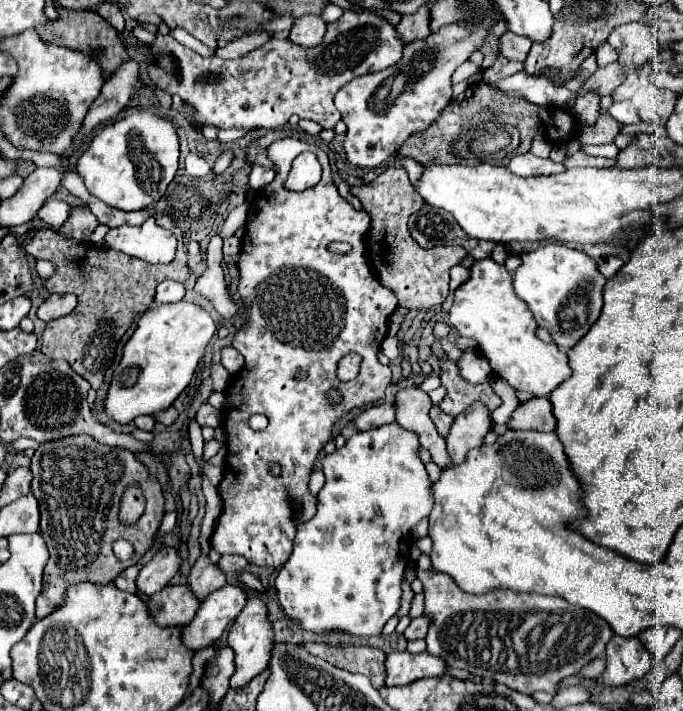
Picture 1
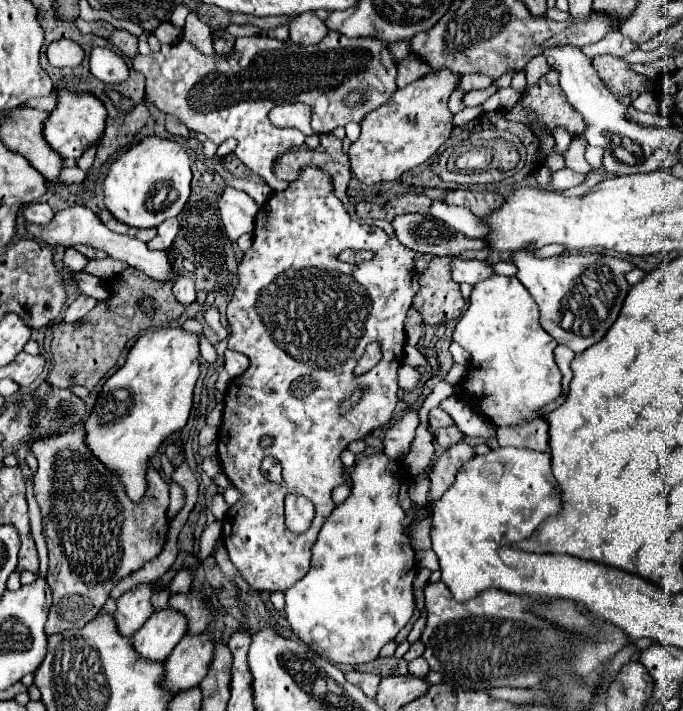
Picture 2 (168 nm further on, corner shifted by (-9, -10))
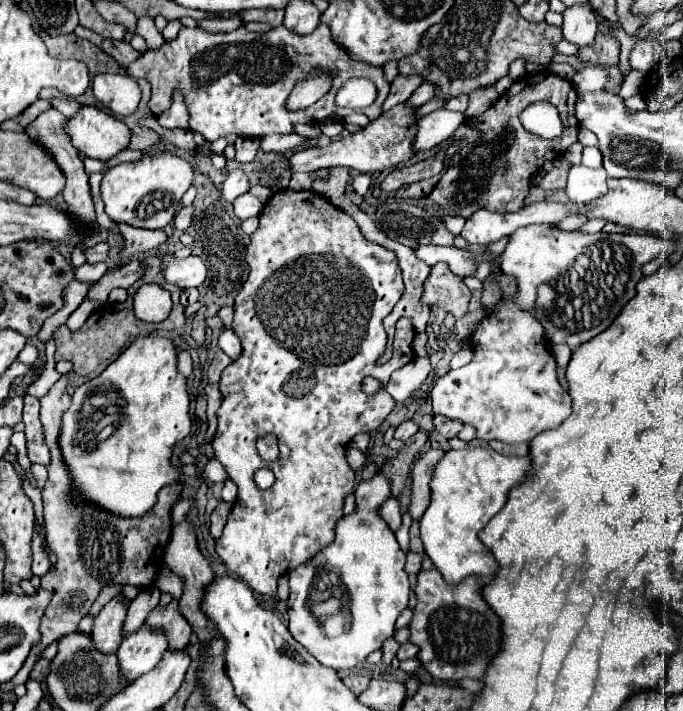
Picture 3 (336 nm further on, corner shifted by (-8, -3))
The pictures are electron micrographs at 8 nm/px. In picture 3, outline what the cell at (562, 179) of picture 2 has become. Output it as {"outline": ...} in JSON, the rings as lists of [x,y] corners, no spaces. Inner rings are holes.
{"outline":[[[572,165],[567,177],[566,193],[573,203],[586,203],[606,193],[606,171]]]}

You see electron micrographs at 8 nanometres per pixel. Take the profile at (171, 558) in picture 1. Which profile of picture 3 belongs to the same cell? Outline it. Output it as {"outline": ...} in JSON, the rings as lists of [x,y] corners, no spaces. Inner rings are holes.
{"outline":[[[114,597],[94,619],[94,629],[92,629],[92,637],[94,643],[98,645],[98,649],[106,651],[106,653],[116,653],[118,645],[122,643],[124,635],[124,619],[128,613],[128,603],[124,597]]]}

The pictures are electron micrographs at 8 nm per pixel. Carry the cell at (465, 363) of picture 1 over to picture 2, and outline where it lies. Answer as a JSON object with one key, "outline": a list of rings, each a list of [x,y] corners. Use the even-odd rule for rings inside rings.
{"outline":[[[407,412],[397,424],[393,424],[385,432],[385,454],[391,456],[393,460],[407,456],[411,442],[415,438],[415,430],[419,426],[419,416],[417,412]]]}

